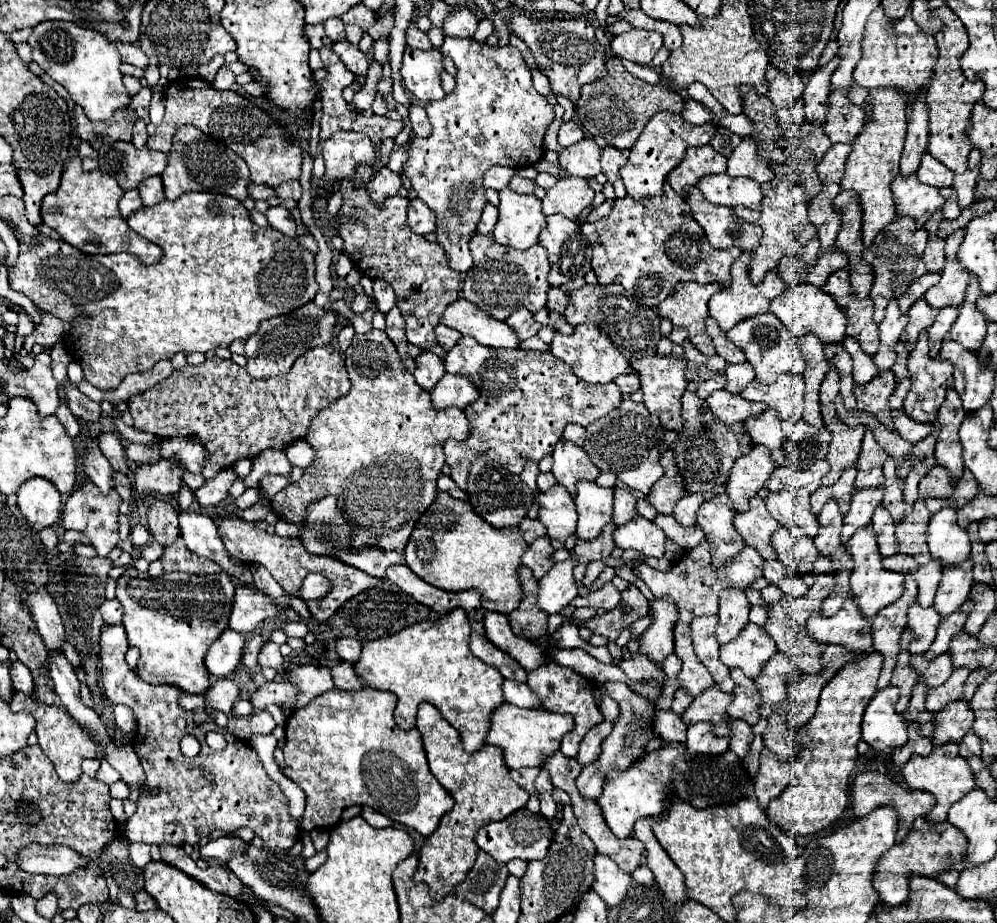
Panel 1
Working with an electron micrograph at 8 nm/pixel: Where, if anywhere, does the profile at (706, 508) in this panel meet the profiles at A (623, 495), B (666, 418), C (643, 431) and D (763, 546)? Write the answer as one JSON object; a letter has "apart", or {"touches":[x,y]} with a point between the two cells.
{"A":"apart","B":"apart","C":"apart","D":{"touches":[737,531]}}

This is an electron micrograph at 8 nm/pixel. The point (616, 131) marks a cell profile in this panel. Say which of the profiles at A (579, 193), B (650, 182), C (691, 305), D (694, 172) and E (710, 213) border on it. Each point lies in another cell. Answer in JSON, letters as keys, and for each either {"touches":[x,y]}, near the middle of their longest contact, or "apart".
{"A":"apart","B":{"touches":[648,122]},"C":"apart","D":"apart","E":"apart"}

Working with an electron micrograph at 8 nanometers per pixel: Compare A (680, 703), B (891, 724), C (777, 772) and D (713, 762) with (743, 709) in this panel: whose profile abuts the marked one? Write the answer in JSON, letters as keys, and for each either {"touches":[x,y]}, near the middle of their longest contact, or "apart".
{"A":"apart","B":"apart","C":"apart","D":"apart"}

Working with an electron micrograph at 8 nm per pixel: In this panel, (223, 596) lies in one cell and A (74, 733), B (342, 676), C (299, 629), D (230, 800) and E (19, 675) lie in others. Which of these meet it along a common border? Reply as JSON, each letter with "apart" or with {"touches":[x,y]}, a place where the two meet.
{"A":"apart","B":"apart","C":"apart","D":{"touches":[159,684]},"E":"apart"}

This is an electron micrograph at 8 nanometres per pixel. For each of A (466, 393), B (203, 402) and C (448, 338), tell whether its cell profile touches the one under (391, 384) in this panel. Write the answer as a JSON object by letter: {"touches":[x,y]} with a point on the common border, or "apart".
{"A":{"touches":[442,409]},"B":{"touches":[333,401]},"C":"apart"}

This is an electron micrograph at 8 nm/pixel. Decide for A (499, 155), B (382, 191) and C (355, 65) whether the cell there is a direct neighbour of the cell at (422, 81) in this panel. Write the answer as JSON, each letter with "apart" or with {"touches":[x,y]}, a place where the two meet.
{"A":{"touches":[436,100]},"B":"apart","C":"apart"}

